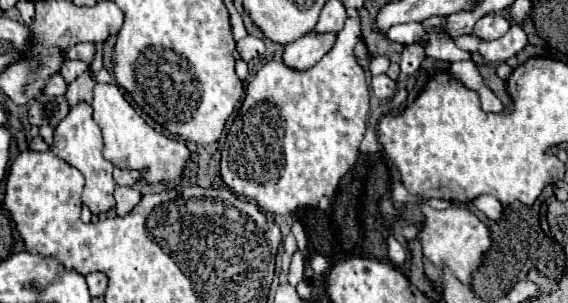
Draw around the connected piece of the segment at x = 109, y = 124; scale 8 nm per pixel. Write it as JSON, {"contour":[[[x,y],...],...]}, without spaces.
{"contour":[[[97,83],[93,89],[93,119],[99,123],[103,131],[103,141],[105,149],[103,155],[113,161],[117,167],[127,167],[127,169],[139,169],[143,173],[141,183],[159,183],[159,181],[169,181],[171,187],[181,185],[181,175],[185,173],[185,163],[189,161],[189,149],[183,141],[169,139],[163,133],[155,131],[151,125],[145,123],[143,117],[135,113],[135,109],[129,105],[125,95],[121,93],[119,87],[113,83]]]}

